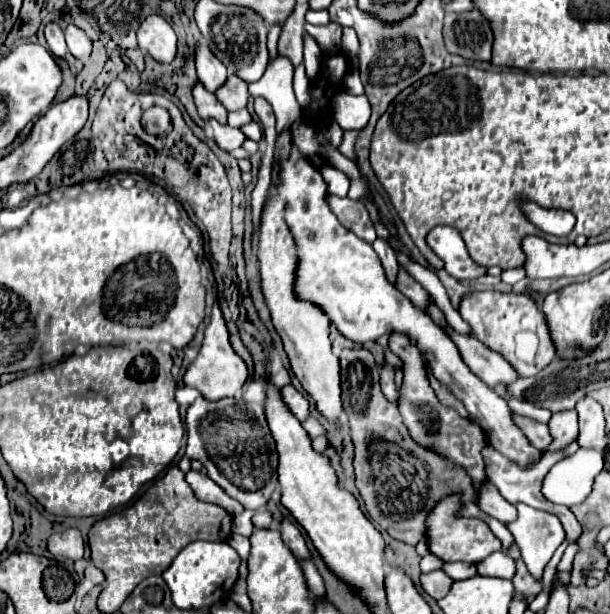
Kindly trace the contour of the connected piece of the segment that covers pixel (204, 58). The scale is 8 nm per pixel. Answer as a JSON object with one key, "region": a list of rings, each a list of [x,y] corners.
{"region":[[[197,43],[197,53],[195,53],[195,65],[197,65],[197,75],[203,87],[207,87],[211,93],[227,81],[227,69],[225,65],[211,53],[211,49],[203,43]]]}

